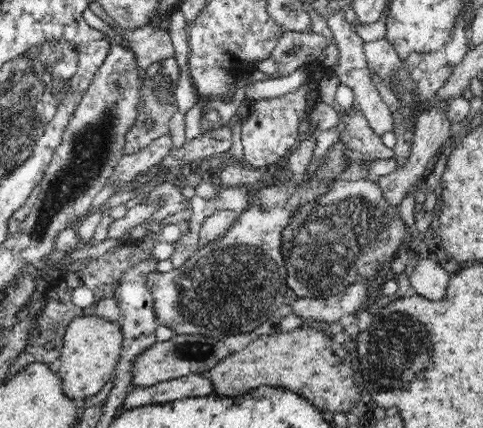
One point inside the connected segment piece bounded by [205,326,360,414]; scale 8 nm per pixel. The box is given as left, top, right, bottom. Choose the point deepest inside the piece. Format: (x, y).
(307, 361)

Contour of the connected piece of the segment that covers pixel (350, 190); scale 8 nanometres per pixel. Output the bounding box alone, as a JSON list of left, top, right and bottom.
[281,179,410,298]

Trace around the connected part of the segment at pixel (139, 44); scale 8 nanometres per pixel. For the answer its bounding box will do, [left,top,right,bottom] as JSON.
[113,23,175,71]

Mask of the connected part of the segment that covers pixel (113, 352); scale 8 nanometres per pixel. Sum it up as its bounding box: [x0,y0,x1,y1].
[57,314,123,399]

